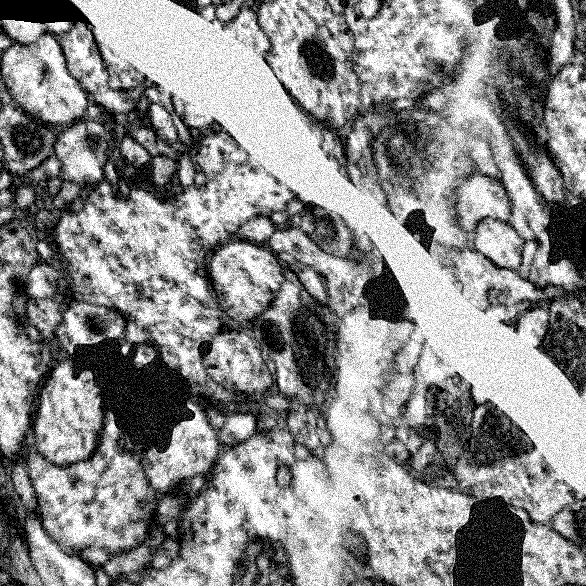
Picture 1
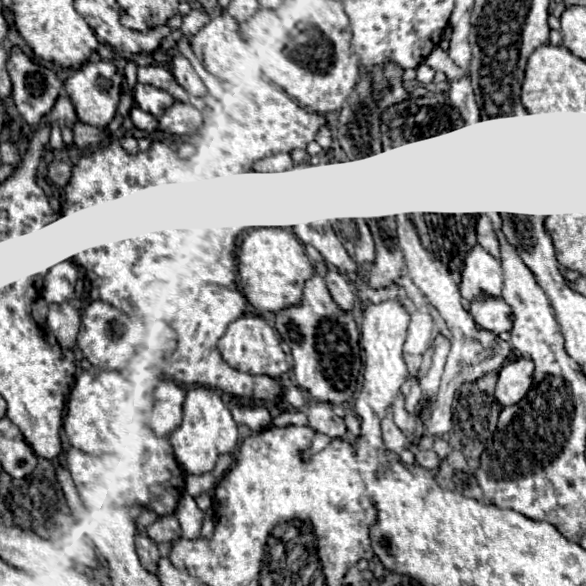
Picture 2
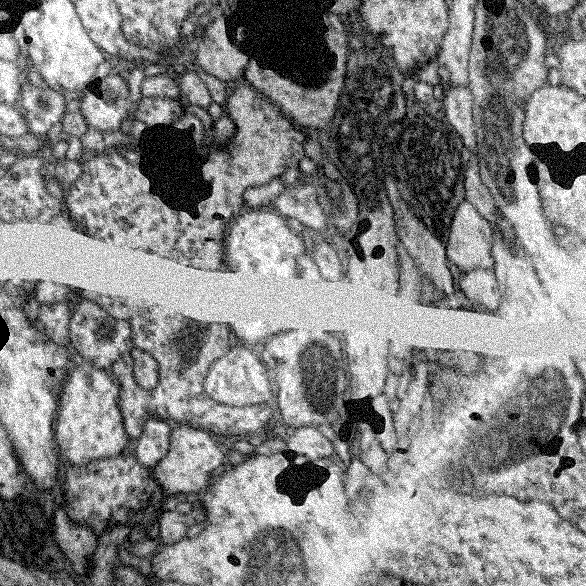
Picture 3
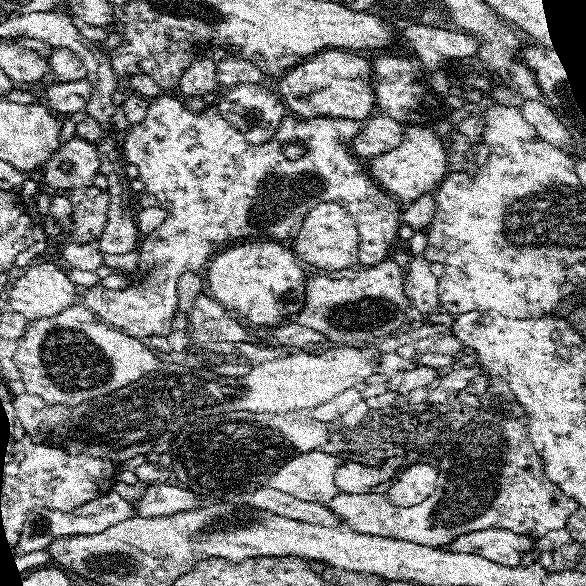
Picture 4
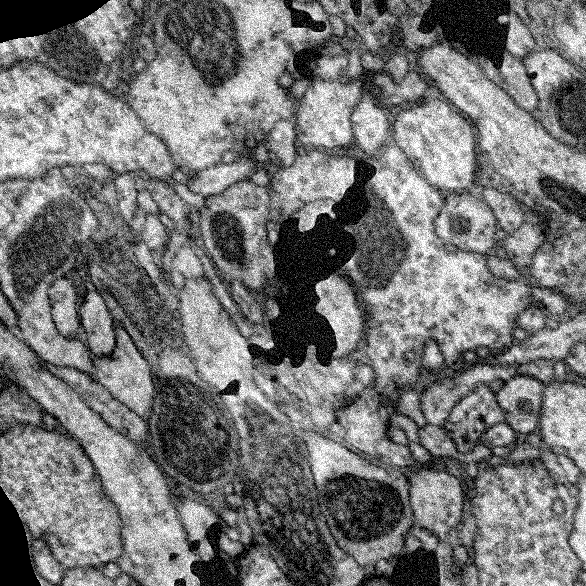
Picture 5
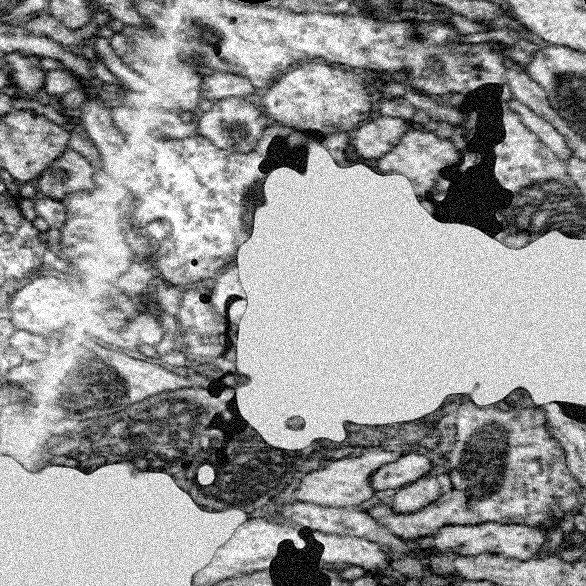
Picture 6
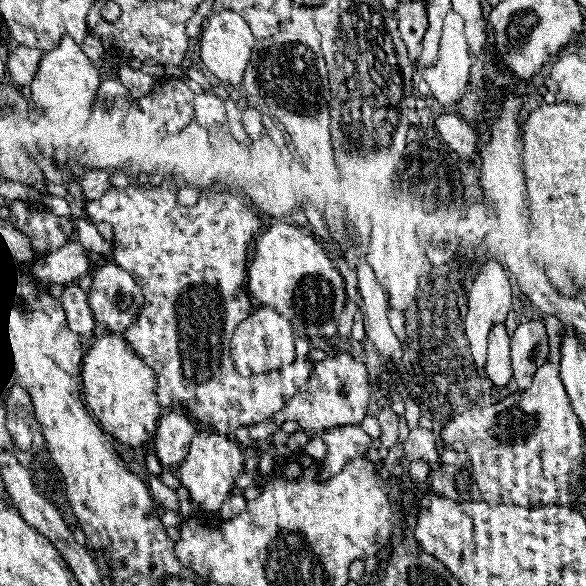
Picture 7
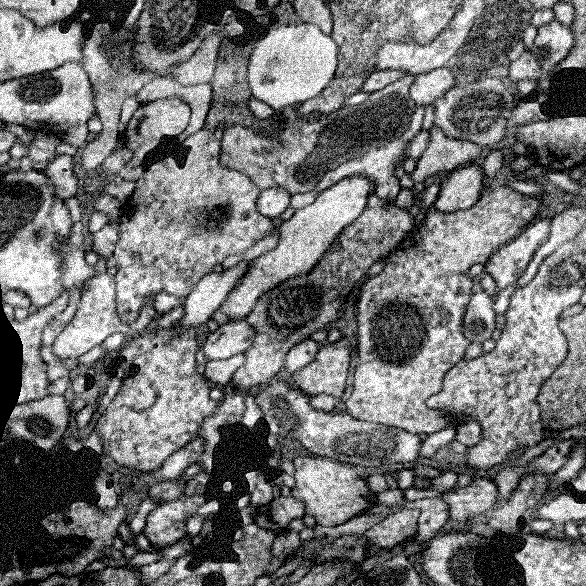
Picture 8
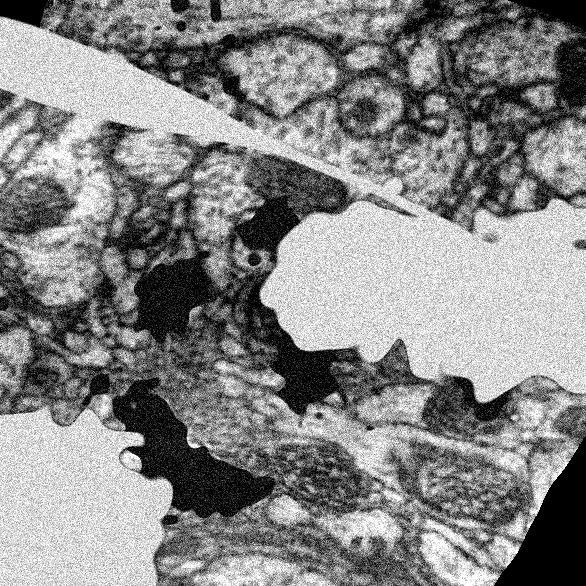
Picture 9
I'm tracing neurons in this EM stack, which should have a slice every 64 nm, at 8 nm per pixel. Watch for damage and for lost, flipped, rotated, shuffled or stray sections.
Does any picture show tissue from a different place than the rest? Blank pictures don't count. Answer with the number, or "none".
8

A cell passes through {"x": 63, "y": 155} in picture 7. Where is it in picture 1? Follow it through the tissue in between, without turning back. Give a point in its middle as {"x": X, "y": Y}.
{"x": 26, "y": 144}

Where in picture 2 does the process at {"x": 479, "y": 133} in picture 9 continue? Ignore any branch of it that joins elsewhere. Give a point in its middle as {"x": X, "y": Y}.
{"x": 59, "y": 174}

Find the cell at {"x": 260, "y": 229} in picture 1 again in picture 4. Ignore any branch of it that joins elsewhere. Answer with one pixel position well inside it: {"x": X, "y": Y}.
{"x": 189, "y": 286}

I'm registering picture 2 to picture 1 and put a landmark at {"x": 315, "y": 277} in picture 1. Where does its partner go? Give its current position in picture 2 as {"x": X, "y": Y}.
{"x": 339, "y": 275}

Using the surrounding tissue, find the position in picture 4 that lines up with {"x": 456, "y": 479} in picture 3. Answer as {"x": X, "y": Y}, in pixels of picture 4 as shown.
{"x": 503, "y": 405}

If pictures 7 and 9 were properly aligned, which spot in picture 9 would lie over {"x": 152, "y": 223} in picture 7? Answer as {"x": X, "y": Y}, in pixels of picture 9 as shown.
{"x": 419, "y": 181}

